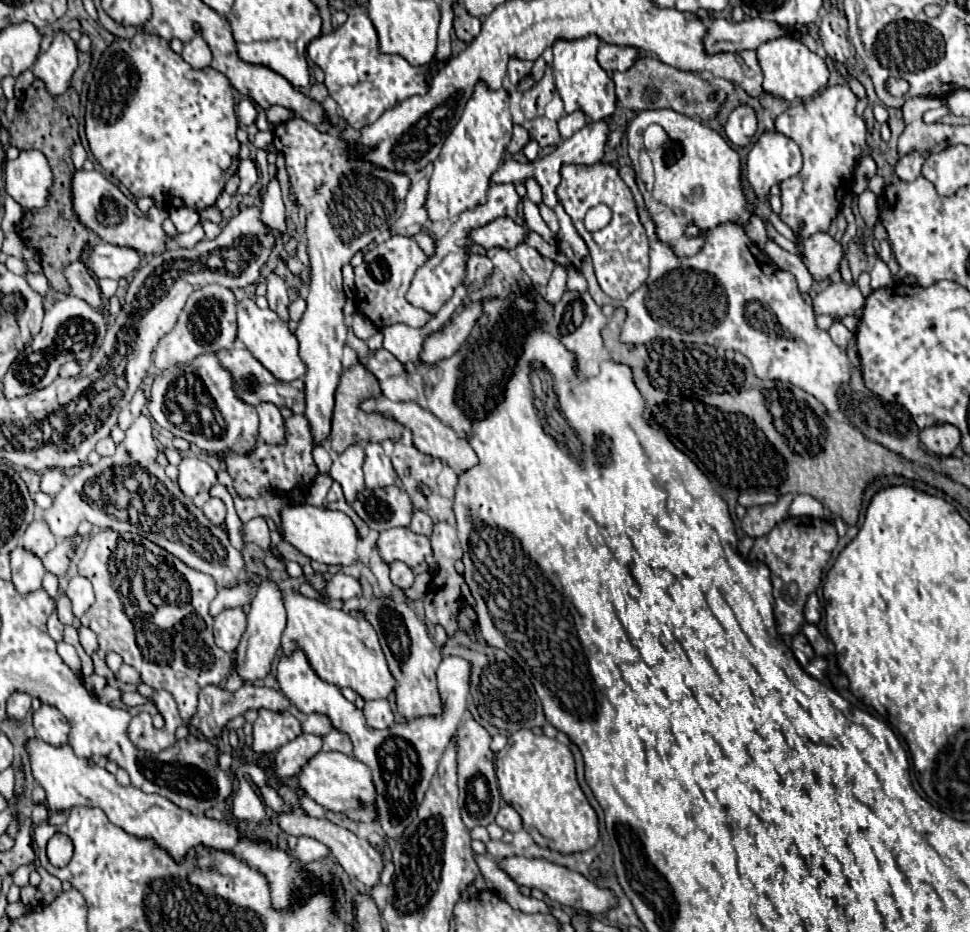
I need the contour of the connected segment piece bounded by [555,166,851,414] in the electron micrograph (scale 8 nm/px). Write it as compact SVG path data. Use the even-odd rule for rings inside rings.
M623 166L619 168L619 176L635 196L639 218L647 230L651 248L649 278L641 290L633 292L625 302L615 302L603 294L595 280L585 242L577 236L563 204L557 204L555 210L561 226L556 234L557 246L569 258L570 264L587 278L593 300L597 304L613 304L627 310L621 342L647 344L651 340L667 338L673 342L703 342L715 346L717 338L721 348L745 354L751 360L757 378L791 382L793 386L813 394L831 414L837 414L841 406L839 390L843 384L851 382L851 362L847 352L831 340L829 332L817 326L815 312L797 290L795 276L777 266L773 268L771 262L761 262L765 256L737 222L725 222L711 230L699 230L699 226L689 224L687 234L705 234L707 240L695 256L675 256L675 252L657 238L655 224L651 222L635 182L635 170L631 166Z

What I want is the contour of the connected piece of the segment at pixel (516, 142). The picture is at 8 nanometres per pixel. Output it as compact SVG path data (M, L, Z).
M515 124L515 126L513 126L513 138L511 138L511 144L507 146L507 150L509 150L511 154L517 154L517 152L523 150L523 146L529 144L529 140L531 140L529 132L527 132L525 128L521 128L521 126Z

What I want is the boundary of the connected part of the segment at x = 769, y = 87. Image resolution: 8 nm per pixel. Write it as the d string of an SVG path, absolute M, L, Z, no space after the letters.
M775 38L771 42L763 42L763 46L757 50L757 58L765 74L763 90L781 100L793 102L795 98L807 98L827 86L829 70L825 66L825 60L793 38Z

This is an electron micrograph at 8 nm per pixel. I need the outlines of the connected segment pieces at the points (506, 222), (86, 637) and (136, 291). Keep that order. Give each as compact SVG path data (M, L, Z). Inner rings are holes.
M497 218L485 226L469 230L469 240L481 248L515 248L525 238L525 228L511 218Z
M81 626L78 630L79 640L85 652L91 656L98 649L97 635L88 627Z
M247 206L227 222L227 226L221 230L221 234L215 240L201 240L193 250L181 250L181 248L169 246L161 256L151 258L143 268L139 268L127 286L125 298L135 298L127 302L147 300L149 302L147 310L145 312L139 310L143 308L139 304L123 306L117 322L109 326L105 342L95 356L109 356L113 352L113 346L117 344L117 334L121 330L127 330L127 326L131 326L131 330L135 330L135 338L133 342L129 342L131 350L127 352L125 376L131 382L137 382L137 388L139 388L151 364L151 352L155 344L159 342L161 336L165 336L175 326L177 316L183 310L189 294L207 284L219 284L229 290L257 284L261 278L261 270L269 260L269 254L277 246L277 236L279 232L267 228L267 224L261 220L261 208ZM151 300L155 300L155 306L151 306L153 304Z

